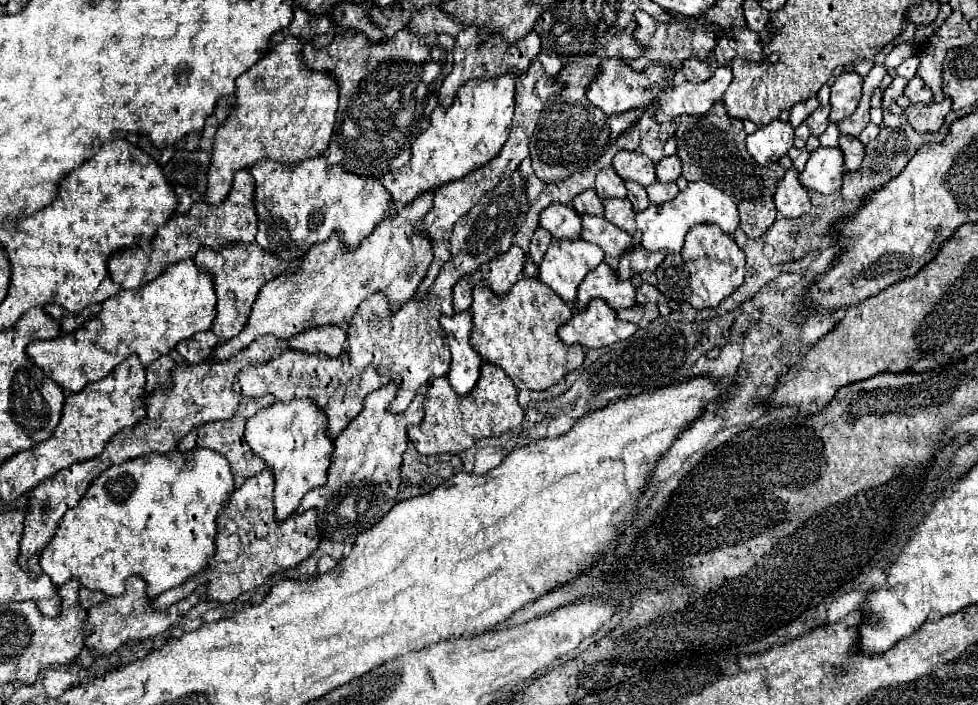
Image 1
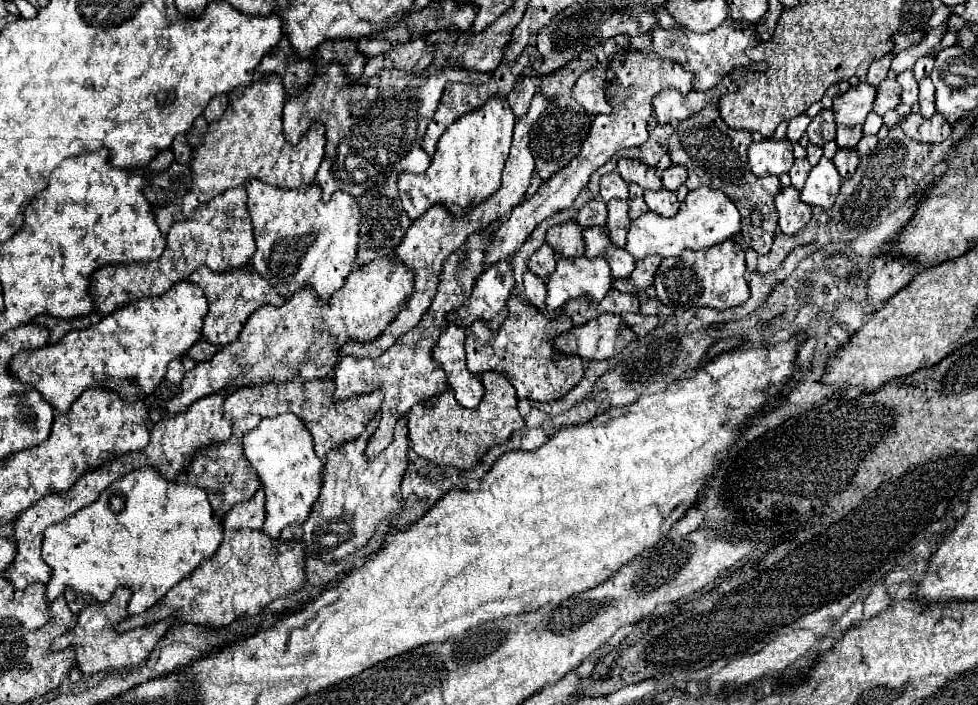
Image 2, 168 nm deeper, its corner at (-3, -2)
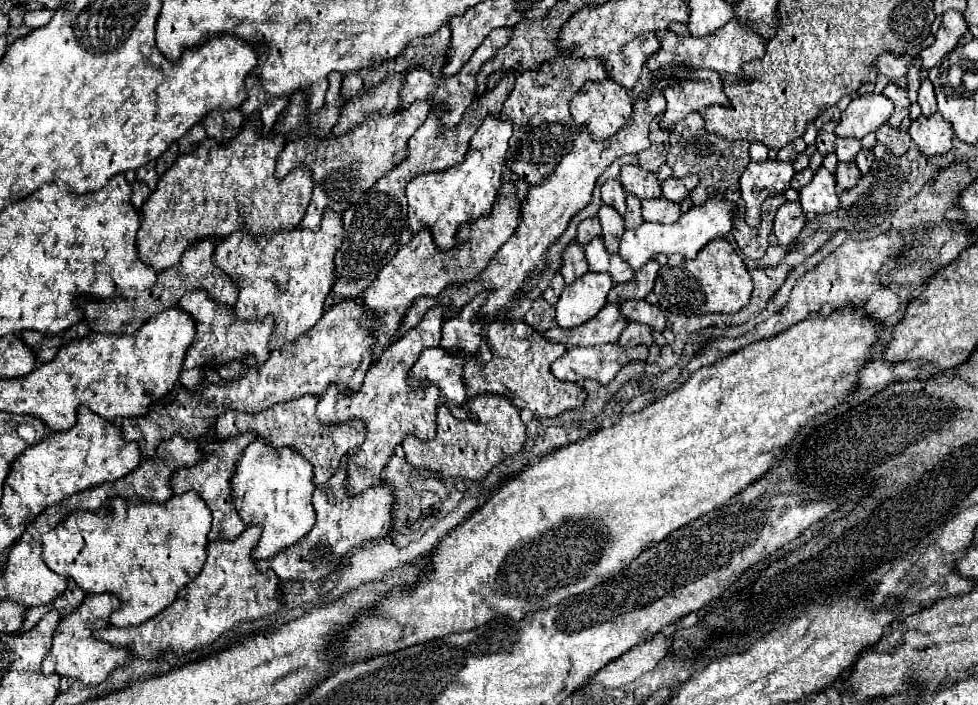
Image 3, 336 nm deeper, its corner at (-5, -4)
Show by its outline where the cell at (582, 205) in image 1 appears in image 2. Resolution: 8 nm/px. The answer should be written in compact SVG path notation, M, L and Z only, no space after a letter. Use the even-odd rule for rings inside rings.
M599 198L589 200L577 214L577 224L581 228L605 226L605 222L607 222L607 210L605 210L605 202Z

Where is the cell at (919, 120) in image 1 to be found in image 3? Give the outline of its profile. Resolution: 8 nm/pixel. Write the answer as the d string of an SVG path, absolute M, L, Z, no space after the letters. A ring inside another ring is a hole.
M939 114L933 116L919 116L909 126L911 140L919 146L921 154L925 156L941 156L951 150L953 126L943 120Z

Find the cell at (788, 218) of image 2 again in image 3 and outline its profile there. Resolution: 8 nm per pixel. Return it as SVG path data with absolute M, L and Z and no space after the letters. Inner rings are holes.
M785 202L775 214L773 234L779 244L791 244L805 224L807 224L807 216L801 210L801 204L799 202Z

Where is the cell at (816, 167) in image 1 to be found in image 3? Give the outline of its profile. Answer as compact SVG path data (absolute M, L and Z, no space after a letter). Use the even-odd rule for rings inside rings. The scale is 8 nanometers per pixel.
M819 168L811 180L801 192L799 202L805 214L827 214L839 208L839 196L837 196L837 182L835 176L827 168Z

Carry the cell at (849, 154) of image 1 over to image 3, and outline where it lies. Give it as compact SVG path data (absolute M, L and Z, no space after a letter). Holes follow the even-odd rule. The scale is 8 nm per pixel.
M837 162L835 178L837 178L837 186L847 190L847 188L853 188L857 184L857 180L861 178L861 172L859 172L855 162Z

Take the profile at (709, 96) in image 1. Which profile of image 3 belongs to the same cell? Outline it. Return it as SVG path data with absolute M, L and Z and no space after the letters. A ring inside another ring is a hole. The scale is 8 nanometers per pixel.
M697 70L693 72L691 80L681 78L677 86L665 88L663 96L667 100L667 108L659 120L661 128L671 128L695 110L703 112L713 104L729 104L721 86L721 78L715 70Z

